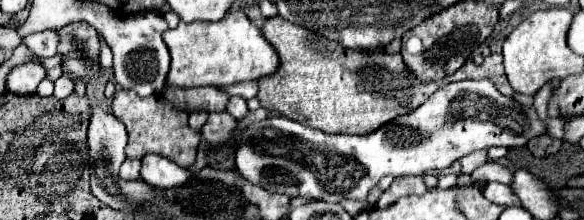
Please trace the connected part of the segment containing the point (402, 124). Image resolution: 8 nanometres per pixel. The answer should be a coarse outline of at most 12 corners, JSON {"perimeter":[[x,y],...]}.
{"perimeter":[[490,80],[436,90],[366,136],[250,124],[236,170],[268,192],[362,200],[546,134]]}

